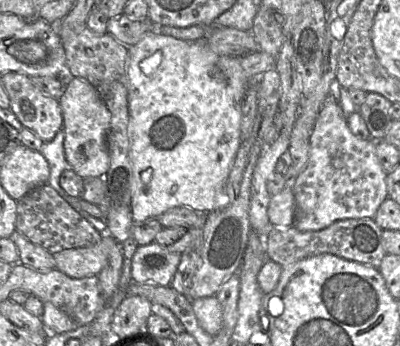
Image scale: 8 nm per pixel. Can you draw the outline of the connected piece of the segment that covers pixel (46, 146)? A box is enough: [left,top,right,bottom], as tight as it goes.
[40,128,79,212]

